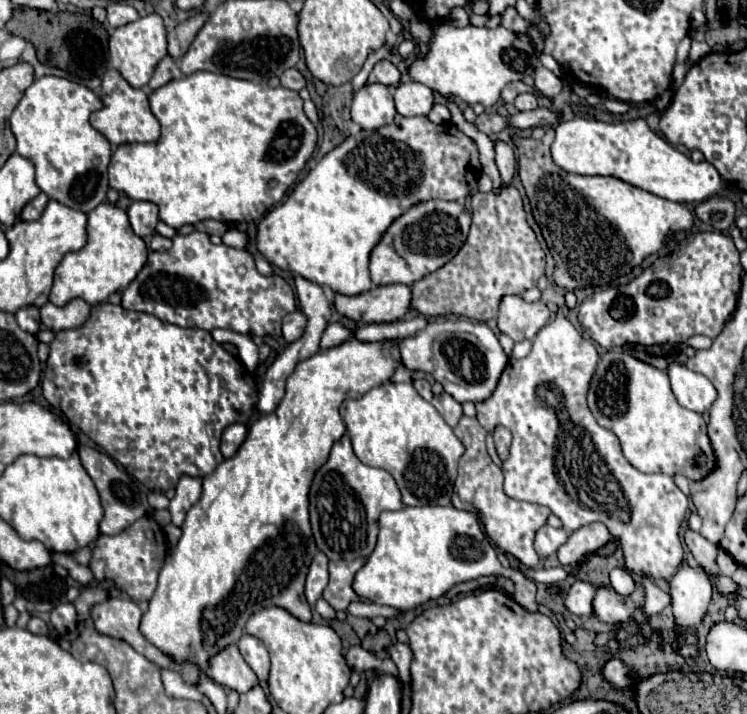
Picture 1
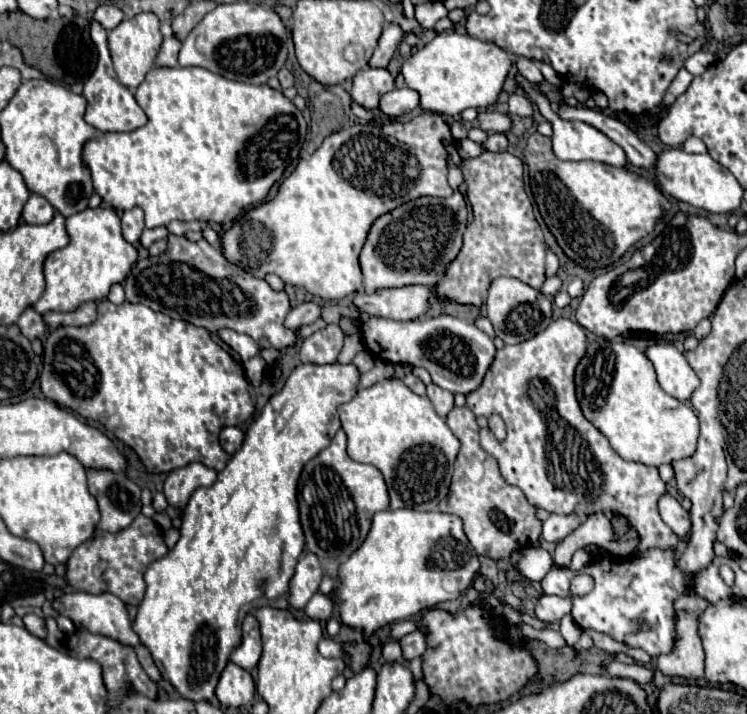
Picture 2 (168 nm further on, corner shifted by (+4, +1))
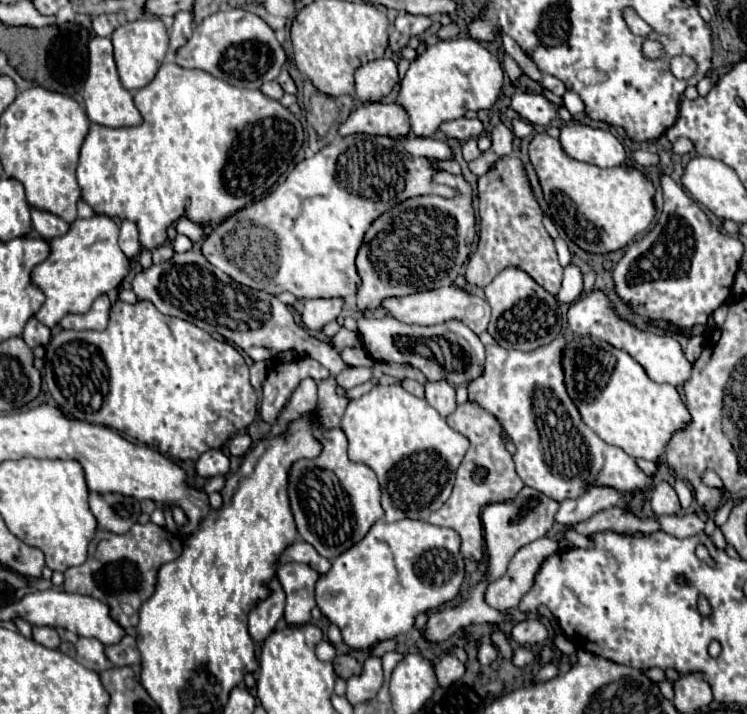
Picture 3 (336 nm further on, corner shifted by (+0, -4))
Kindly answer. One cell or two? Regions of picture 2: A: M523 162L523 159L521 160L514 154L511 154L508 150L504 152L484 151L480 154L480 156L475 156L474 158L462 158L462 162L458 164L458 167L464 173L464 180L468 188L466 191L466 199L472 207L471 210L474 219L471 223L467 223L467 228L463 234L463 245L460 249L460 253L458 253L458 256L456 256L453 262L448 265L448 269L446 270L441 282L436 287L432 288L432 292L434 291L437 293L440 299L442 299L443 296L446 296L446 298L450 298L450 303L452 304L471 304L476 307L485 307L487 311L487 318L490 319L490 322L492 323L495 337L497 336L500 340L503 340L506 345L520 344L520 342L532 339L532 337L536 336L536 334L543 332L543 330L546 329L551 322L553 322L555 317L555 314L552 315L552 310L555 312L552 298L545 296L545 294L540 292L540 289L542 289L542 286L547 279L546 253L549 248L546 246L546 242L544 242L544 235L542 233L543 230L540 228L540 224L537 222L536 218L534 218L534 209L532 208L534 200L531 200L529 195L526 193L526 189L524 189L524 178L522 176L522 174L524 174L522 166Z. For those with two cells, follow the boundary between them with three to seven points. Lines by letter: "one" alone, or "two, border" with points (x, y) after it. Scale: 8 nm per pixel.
A: two, border (539, 290), (515, 277), (500, 275), (489, 284), (483, 306)

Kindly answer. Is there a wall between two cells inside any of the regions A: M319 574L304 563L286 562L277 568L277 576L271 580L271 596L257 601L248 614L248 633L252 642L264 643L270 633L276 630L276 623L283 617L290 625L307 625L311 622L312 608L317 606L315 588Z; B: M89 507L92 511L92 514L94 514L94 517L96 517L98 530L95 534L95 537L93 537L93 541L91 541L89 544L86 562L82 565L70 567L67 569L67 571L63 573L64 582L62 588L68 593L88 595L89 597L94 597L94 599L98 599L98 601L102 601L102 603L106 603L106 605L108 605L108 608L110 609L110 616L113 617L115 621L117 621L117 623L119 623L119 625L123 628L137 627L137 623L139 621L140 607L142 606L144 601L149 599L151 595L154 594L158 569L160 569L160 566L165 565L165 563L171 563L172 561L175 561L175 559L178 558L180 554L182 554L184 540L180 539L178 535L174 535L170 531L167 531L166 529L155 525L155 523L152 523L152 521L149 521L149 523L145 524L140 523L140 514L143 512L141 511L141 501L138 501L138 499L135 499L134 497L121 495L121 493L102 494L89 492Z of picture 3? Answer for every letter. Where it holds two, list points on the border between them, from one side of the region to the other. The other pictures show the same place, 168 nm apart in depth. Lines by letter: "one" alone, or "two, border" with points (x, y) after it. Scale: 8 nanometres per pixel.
A: two, border (276, 577), (284, 594), (283, 616)
B: two, border (139, 522), (136, 522), (123, 533), (110, 532), (100, 527), (98, 529)

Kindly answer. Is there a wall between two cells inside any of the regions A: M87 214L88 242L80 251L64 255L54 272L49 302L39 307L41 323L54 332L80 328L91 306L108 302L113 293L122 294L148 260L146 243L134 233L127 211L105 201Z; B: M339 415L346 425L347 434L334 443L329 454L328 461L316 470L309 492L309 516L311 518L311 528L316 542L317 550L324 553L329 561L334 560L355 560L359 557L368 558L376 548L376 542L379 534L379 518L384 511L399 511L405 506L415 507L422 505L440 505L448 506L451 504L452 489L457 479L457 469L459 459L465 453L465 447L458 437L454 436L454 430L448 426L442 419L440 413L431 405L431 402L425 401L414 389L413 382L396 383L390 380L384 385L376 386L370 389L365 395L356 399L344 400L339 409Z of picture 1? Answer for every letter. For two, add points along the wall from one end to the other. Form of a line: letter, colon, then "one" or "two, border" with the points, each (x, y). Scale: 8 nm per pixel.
A: two, border (49, 302), (60, 305), (72, 298), (79, 297), (91, 305)
B: two, border (348, 434), (353, 452), (360, 460), (369, 466), (383, 468), (393, 478), (404, 506)

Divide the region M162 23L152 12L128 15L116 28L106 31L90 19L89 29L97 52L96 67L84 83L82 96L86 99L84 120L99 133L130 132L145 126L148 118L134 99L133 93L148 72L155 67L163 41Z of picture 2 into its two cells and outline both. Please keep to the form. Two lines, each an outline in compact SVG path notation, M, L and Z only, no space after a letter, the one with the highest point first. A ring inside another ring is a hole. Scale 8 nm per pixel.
M152 12L128 15L116 28L109 31L107 43L111 54L114 71L118 80L130 92L136 89L146 78L148 72L155 67L158 51L163 41L162 23Z
M90 19L90 36L97 52L96 67L88 80L84 83L82 96L86 99L86 110L84 120L90 126L96 128L99 133L105 132L130 132L145 126L148 118L134 99L133 92L130 92L126 86L118 80L116 71L114 71L111 54L109 51L107 37L109 31L106 31L98 22Z

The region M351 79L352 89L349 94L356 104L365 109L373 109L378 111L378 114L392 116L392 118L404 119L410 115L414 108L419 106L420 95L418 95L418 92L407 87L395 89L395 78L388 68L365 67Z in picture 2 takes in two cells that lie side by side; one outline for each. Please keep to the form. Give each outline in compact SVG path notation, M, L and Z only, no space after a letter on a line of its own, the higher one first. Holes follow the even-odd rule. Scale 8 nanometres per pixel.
M365 67L352 79L349 94L356 104L365 109L379 109L380 97L395 89L394 76L388 68Z
M399 88L380 97L378 114L404 119L419 106L420 95L412 88Z

